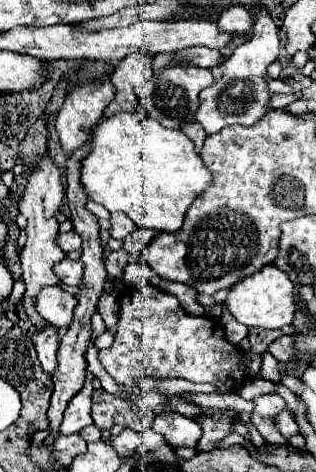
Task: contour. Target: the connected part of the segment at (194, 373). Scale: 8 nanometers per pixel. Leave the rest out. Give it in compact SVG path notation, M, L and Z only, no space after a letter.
M137 286L133 290L125 290L119 296L119 324L115 342L105 350L99 350L99 362L119 384L127 384L129 380L135 382L135 378L143 376L183 378L191 382L207 382L213 384L219 394L231 394L237 392L245 384L245 380L249 380L243 350L225 340L225 332L215 318L187 314L173 294L163 292L155 286Z

